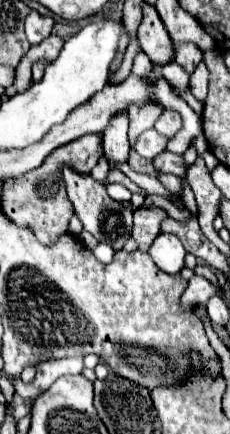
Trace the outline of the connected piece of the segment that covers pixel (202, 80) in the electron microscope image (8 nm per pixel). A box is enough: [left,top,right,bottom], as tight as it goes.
[190,63,208,103]

